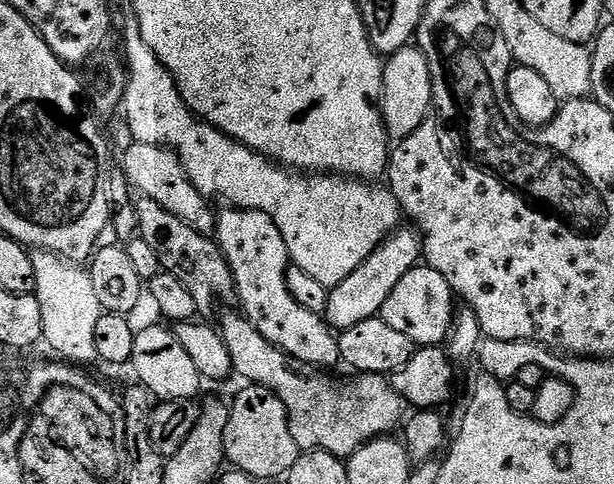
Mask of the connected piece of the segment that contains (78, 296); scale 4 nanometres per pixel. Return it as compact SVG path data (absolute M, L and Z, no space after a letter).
M41 250L33 253L34 260L34 290L32 295L40 302L40 319L43 320L42 340L52 351L57 359L62 362L69 362L75 366L90 366L86 364L95 363L98 360L96 354L96 342L94 331L96 322L104 315L96 293L92 287L92 278L85 267L77 263L62 259L55 252L43 252Z

